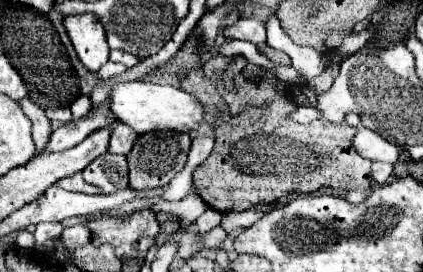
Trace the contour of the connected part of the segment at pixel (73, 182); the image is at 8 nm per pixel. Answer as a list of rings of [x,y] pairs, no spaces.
[[[75,173],[75,175],[67,177],[67,179],[57,181],[57,187],[65,189],[65,191],[79,191],[79,193],[91,193],[91,195],[101,193],[101,189],[97,189],[97,187],[93,187],[93,185],[89,185],[89,183],[85,183],[83,177],[81,177],[81,173]]]

